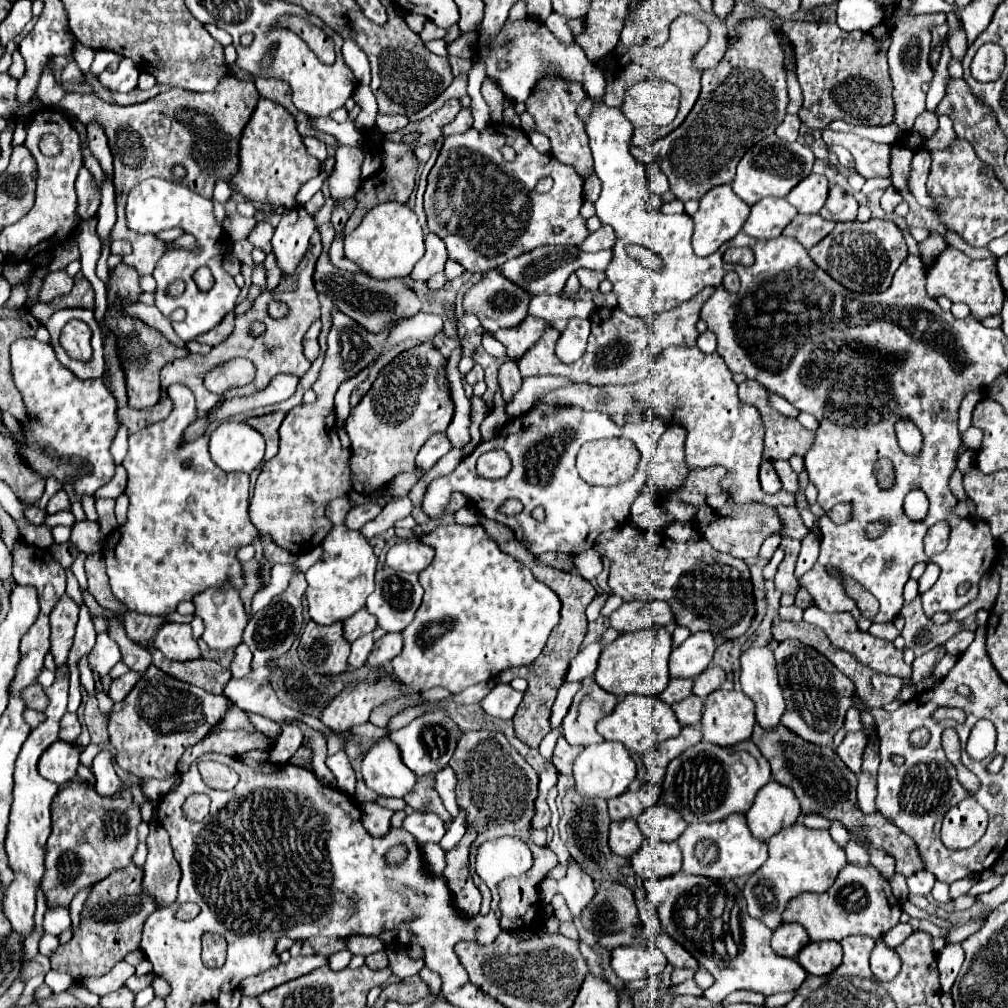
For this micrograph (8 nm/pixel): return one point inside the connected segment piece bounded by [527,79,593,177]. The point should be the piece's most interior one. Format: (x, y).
(553, 103)

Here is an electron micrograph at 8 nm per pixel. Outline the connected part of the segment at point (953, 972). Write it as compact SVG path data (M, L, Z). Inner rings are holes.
M959 943L945 945L945 949L939 953L937 963L939 963L939 979L941 979L943 993L949 993L949 989L953 987L957 973L963 965L963 959L965 959L965 953Z

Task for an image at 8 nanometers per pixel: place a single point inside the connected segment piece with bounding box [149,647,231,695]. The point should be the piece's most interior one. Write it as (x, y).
(209, 675)

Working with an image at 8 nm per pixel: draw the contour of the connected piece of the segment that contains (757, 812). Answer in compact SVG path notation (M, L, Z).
M771 779L765 787L759 789L745 817L751 833L761 841L769 841L779 829L793 825L799 813L801 807L797 805L795 793Z

